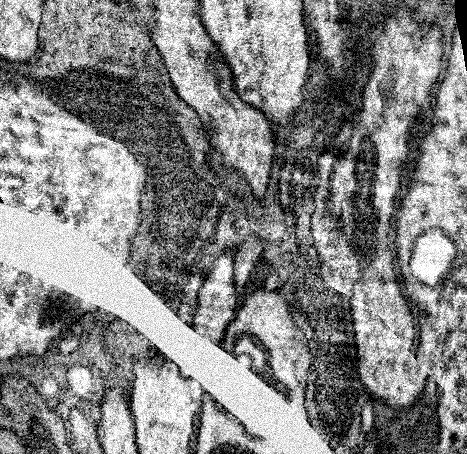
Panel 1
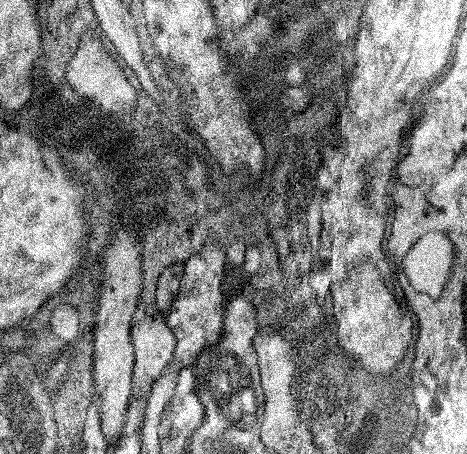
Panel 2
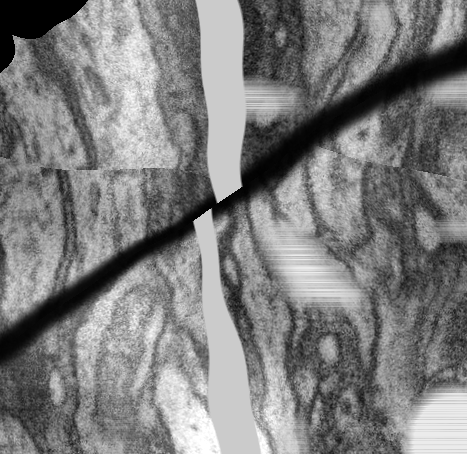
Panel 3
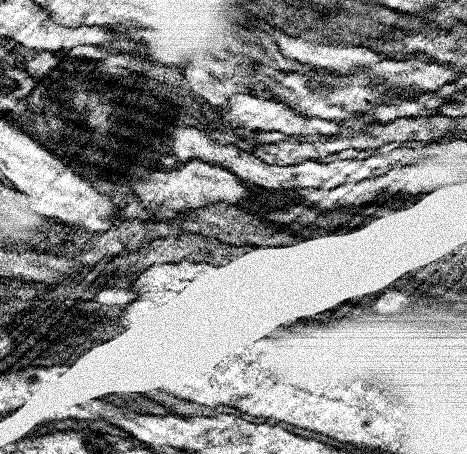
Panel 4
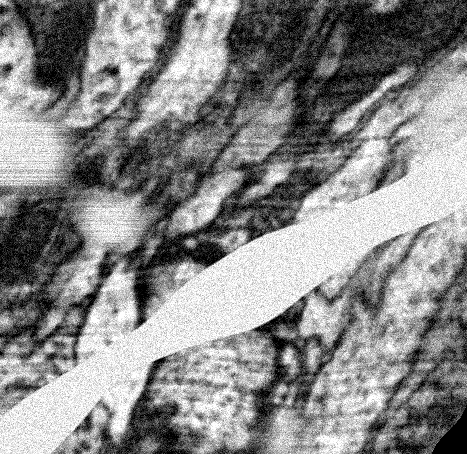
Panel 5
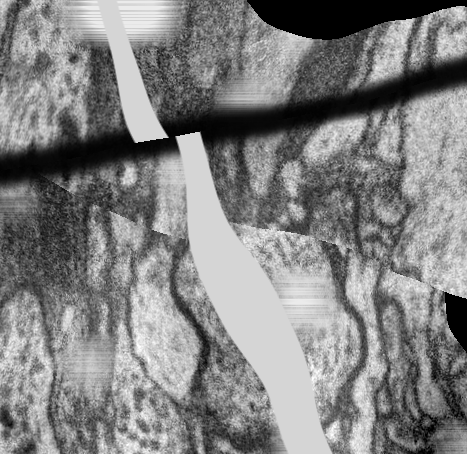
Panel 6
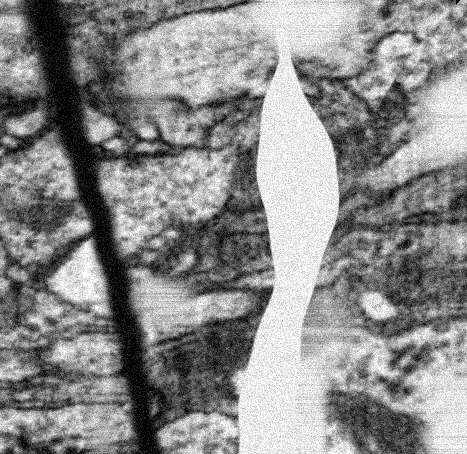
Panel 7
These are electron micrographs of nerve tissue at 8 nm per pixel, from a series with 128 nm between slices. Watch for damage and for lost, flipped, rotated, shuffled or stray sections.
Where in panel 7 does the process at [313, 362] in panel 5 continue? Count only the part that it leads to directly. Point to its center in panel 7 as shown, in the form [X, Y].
[183, 129]

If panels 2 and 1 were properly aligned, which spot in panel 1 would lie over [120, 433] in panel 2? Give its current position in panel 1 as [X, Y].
[123, 440]

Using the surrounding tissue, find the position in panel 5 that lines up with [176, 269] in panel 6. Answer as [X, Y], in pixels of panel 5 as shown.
[153, 254]

